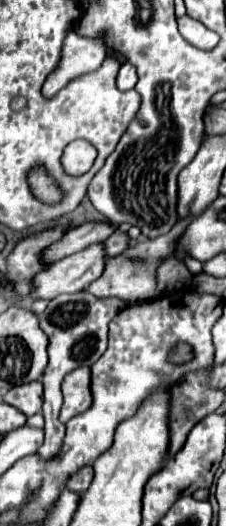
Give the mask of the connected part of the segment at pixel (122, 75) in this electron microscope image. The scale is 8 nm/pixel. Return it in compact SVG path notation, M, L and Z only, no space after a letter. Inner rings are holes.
M124 63L118 71L118 77L116 77L116 87L120 91L128 91L128 89L134 89L138 77L136 77L136 69L130 65L130 63Z

